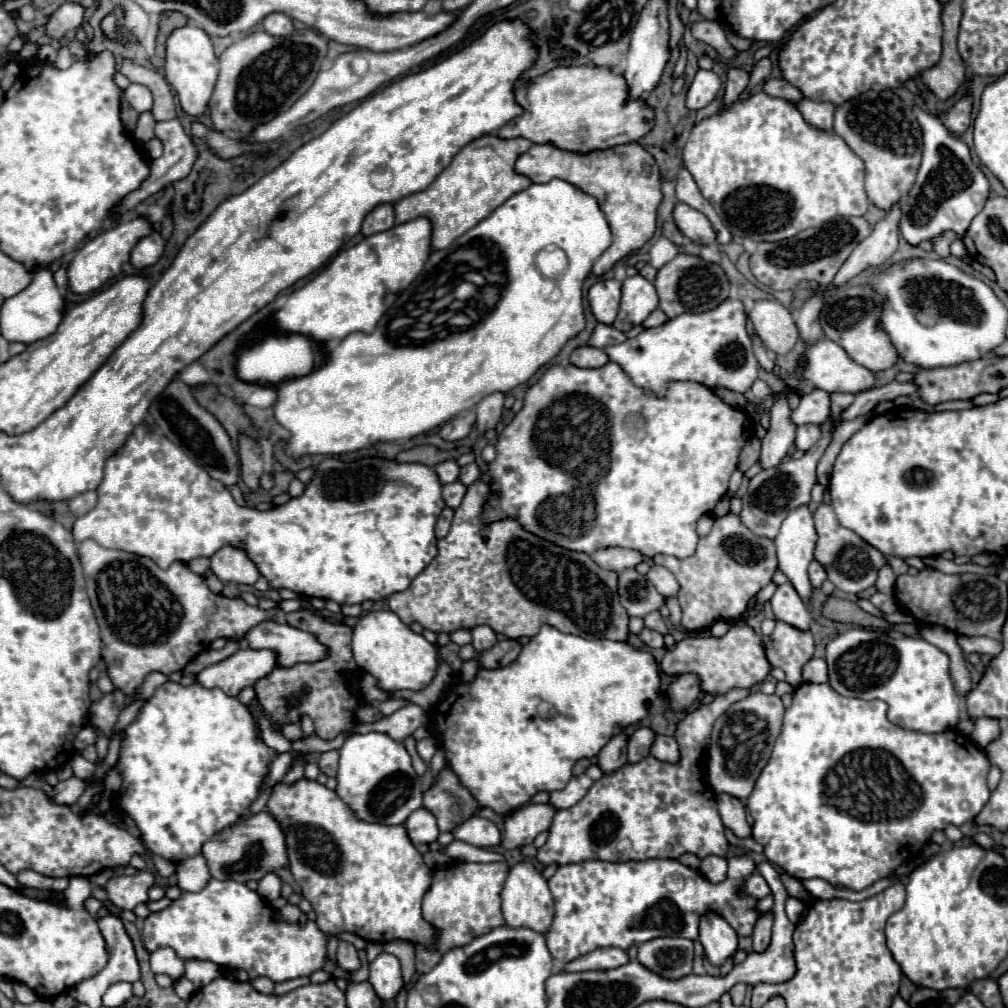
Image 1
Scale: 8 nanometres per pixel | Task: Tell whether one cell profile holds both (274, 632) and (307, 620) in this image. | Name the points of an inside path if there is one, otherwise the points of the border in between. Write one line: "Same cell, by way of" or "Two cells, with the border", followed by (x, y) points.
Two cells, with the border (278, 666), (289, 668), (297, 665), (297, 663), (322, 661), (327, 658), (328, 653), (328, 647), (318, 640), (317, 635), (284, 622)

